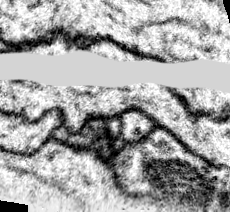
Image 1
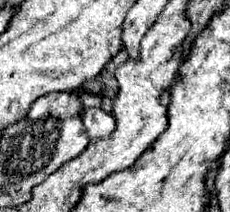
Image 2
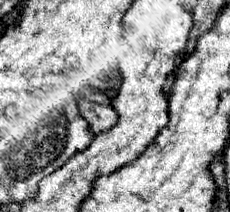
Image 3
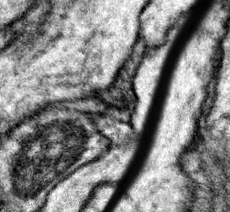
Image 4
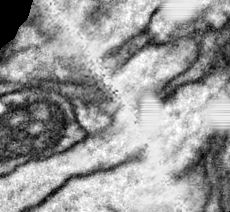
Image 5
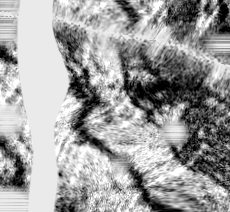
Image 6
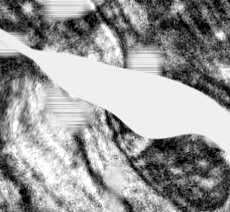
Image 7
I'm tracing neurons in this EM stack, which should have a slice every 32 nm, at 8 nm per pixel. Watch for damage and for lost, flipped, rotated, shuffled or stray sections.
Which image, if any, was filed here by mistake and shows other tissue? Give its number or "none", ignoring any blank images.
none

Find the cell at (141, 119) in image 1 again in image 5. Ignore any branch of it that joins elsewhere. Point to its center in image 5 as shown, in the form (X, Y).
(90, 117)

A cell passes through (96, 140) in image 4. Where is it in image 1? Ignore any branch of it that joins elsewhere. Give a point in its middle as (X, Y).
(164, 164)

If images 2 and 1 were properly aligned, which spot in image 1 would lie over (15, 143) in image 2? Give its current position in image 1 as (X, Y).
(179, 200)

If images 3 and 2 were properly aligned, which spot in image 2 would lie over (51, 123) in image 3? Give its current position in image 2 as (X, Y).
(47, 130)

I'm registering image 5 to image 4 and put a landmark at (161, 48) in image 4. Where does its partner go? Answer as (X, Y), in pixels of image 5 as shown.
(160, 46)

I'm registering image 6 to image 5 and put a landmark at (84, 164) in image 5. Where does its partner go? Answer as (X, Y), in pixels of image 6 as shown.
(144, 161)

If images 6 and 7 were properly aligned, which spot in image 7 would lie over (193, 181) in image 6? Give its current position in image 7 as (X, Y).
(161, 208)

